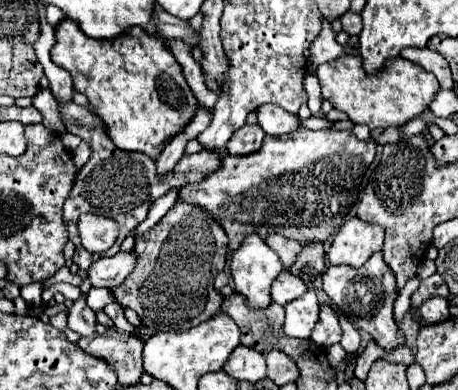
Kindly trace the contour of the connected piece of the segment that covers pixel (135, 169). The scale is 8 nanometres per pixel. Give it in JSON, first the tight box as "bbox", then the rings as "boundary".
{"bbox":[60,102,222,270],"boundary":[[[72,102],[72,104],[62,106],[60,114],[62,114],[66,130],[70,134],[80,136],[84,142],[88,142],[90,150],[92,150],[88,162],[78,172],[76,182],[72,186],[72,192],[70,192],[70,196],[66,198],[66,204],[64,204],[64,220],[66,220],[68,232],[70,232],[70,240],[76,244],[76,252],[72,256],[72,262],[80,270],[88,270],[90,264],[98,258],[98,256],[90,258],[90,254],[84,252],[80,240],[76,240],[76,236],[78,236],[76,222],[78,222],[80,214],[84,214],[84,212],[98,212],[98,214],[110,214],[110,216],[118,218],[118,222],[120,222],[120,238],[118,238],[116,250],[108,252],[108,256],[110,256],[114,252],[120,252],[122,240],[146,218],[148,206],[150,206],[152,200],[164,196],[168,190],[180,190],[186,184],[202,182],[208,174],[212,174],[212,170],[220,168],[222,156],[218,156],[216,152],[206,154],[206,150],[202,150],[198,154],[184,156],[170,174],[166,174],[164,178],[158,178],[156,176],[154,160],[148,158],[148,156],[144,156],[144,154],[136,154],[136,152],[128,154],[128,152],[118,150],[116,146],[112,146],[112,140],[104,132],[104,126],[102,126],[100,118],[96,114],[92,114],[86,106],[78,106],[78,104]]]}

